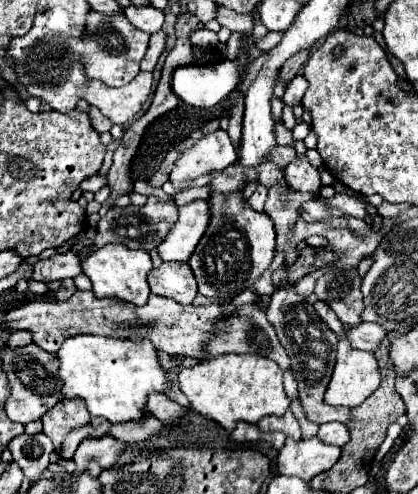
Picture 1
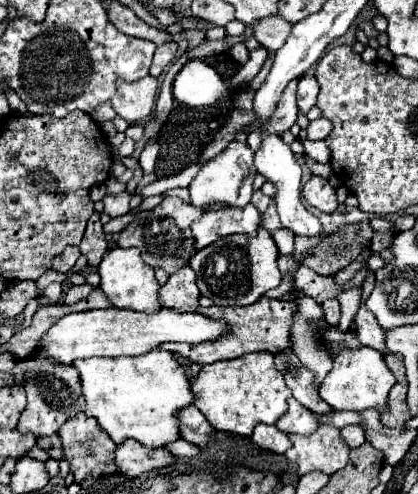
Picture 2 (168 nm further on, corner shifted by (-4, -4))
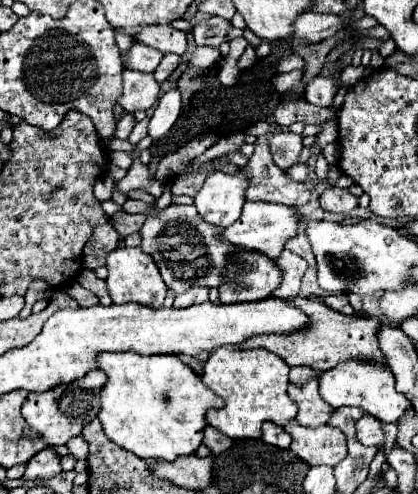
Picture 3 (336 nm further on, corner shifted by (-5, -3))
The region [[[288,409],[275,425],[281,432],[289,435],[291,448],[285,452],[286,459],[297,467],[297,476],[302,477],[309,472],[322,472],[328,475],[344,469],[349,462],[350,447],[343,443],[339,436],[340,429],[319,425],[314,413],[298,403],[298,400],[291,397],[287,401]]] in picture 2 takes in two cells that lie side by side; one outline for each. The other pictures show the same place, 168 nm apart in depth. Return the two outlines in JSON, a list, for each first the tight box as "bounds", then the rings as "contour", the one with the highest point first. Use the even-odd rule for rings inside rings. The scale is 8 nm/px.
[{"bounds":[275,397,319,435],"contour":[[[291,397],[287,401],[288,409],[275,425],[288,435],[310,435],[319,427],[314,413]]]},{"bounds":[285,425,351,477],"contour":[[[319,425],[318,429],[311,432],[310,435],[289,435],[291,448],[285,452],[285,455],[286,459],[297,467],[297,476],[302,477],[304,474],[314,471],[331,475],[347,466],[351,448],[343,443],[339,433],[339,428]]]}]

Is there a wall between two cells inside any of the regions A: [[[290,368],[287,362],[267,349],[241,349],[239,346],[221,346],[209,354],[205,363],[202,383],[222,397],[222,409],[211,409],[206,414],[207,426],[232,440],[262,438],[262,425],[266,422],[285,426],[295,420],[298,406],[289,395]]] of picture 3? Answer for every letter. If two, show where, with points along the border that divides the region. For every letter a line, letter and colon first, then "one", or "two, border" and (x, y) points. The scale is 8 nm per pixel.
A: one

